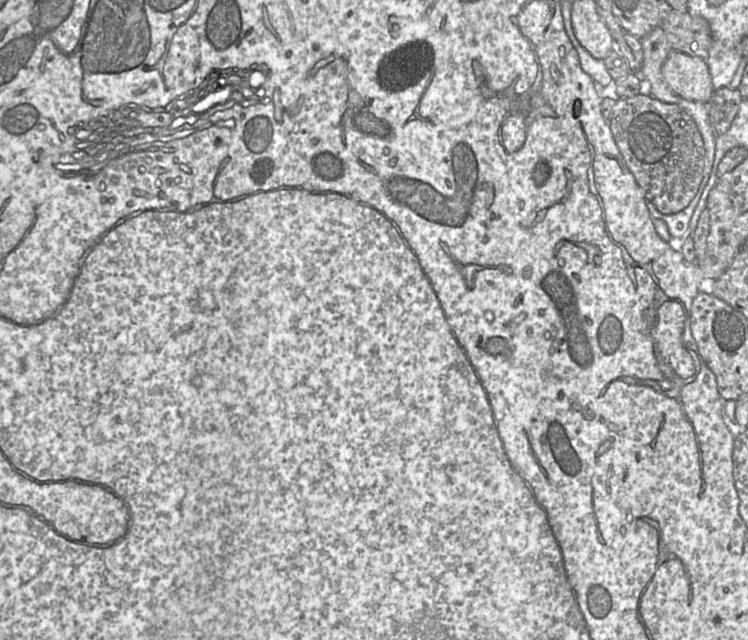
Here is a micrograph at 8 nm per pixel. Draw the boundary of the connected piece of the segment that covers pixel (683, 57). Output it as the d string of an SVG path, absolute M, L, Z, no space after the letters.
M672 50L663 68L669 88L687 100L708 103L714 93L706 60Z

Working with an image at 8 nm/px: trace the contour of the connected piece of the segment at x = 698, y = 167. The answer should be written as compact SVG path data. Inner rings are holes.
M642 91L636 96L617 100L608 124L616 146L645 199L662 214L675 214L685 209L695 197L703 179L705 147L694 120L678 105L664 103L647 91Z

